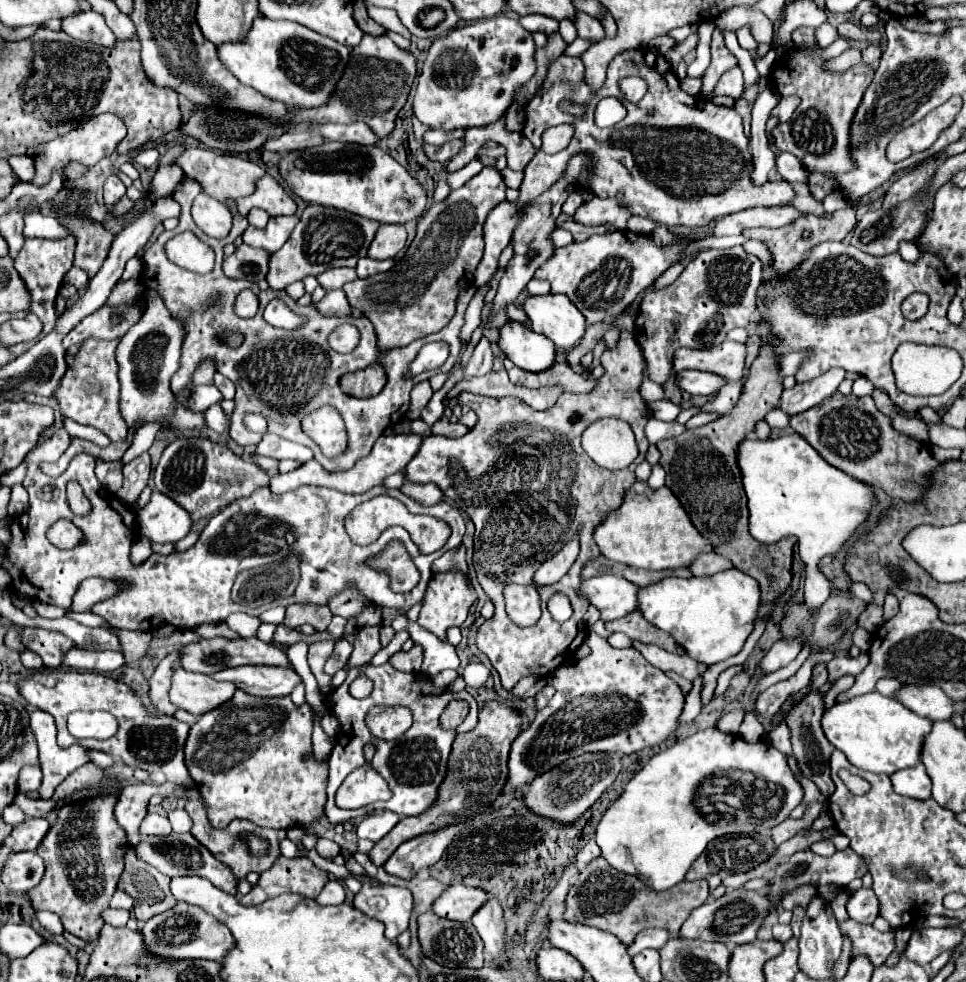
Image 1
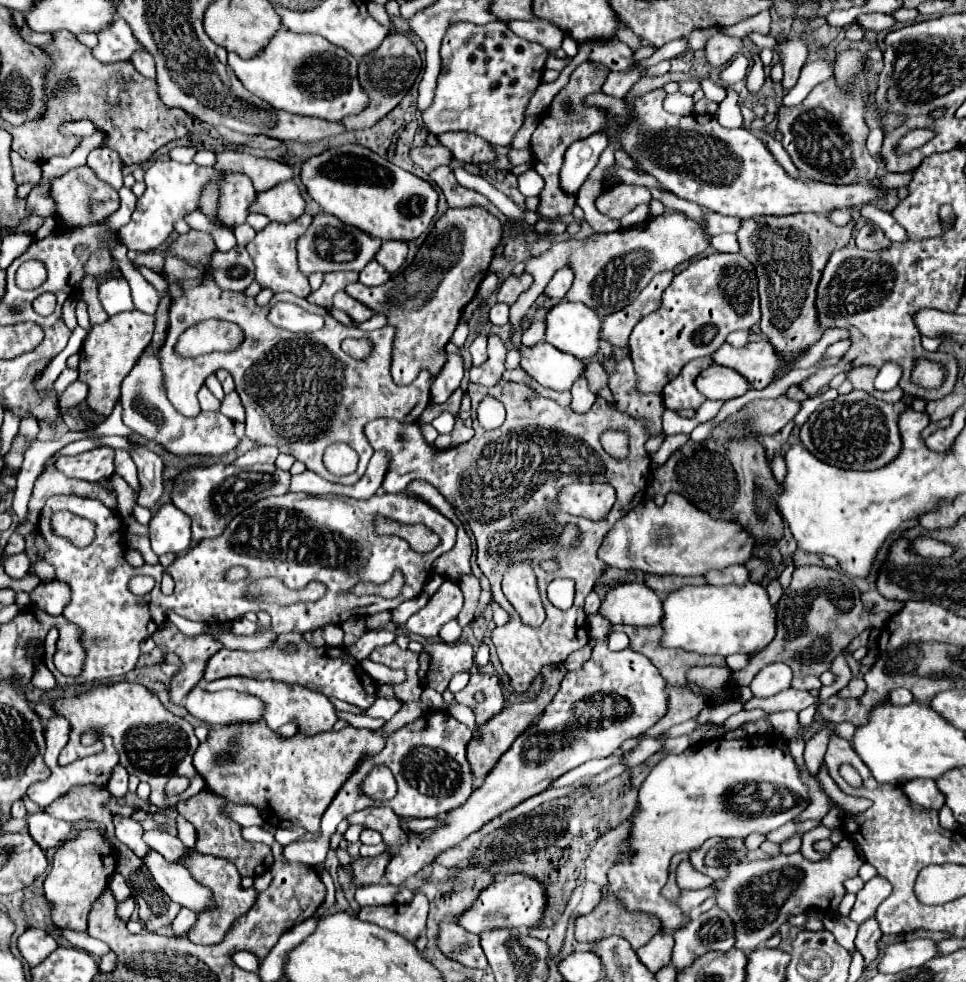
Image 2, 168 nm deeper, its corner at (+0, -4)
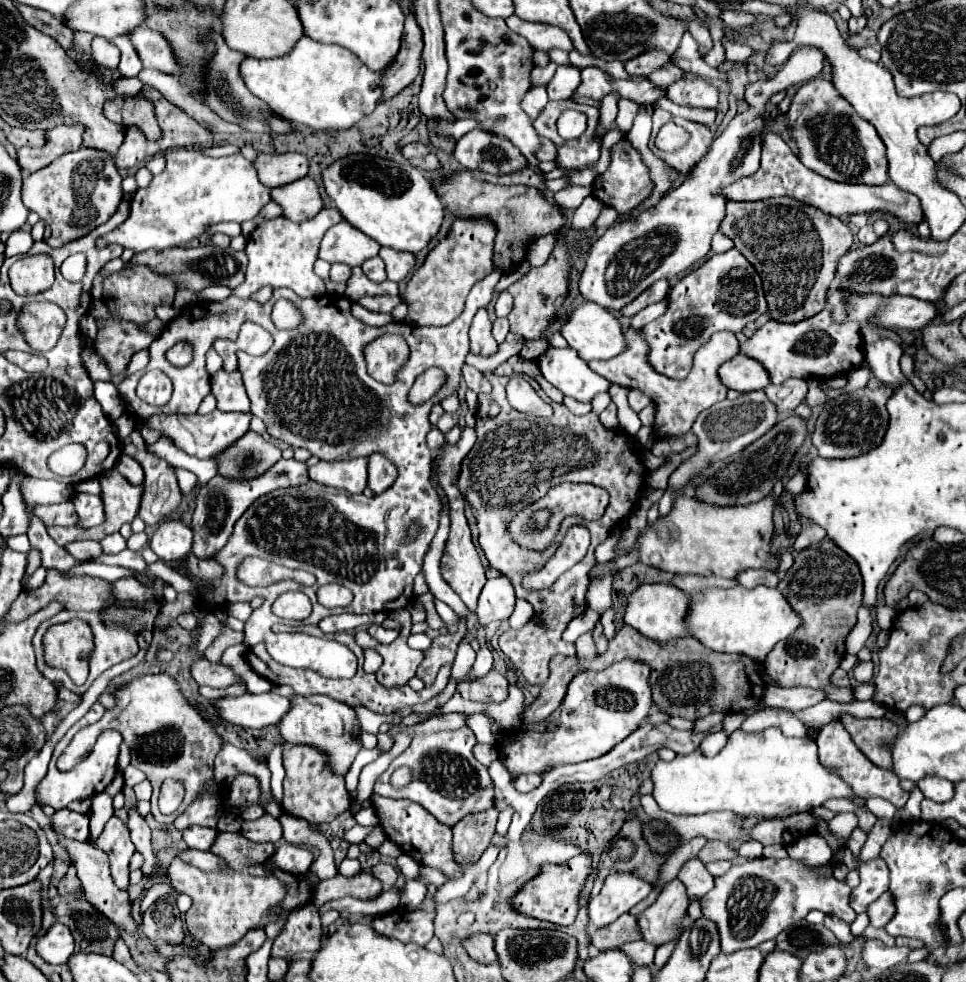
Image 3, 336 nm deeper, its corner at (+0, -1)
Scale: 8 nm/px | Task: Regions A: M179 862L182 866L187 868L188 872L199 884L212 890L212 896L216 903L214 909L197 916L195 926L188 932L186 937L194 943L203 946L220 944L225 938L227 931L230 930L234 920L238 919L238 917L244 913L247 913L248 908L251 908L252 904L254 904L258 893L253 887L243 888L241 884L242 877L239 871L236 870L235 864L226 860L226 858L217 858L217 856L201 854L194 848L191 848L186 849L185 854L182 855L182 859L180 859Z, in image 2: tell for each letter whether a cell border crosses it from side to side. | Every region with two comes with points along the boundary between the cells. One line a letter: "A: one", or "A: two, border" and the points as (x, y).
A: one

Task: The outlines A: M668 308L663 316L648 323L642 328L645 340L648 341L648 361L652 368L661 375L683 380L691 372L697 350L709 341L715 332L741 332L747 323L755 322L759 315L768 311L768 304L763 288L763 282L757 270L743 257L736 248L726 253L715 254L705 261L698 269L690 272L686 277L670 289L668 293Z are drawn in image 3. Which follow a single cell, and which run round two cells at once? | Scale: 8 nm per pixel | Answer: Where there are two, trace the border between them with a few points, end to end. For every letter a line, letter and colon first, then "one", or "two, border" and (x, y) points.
A: one

